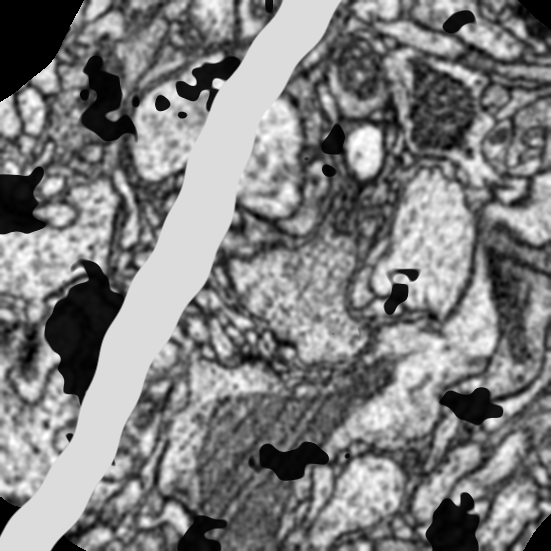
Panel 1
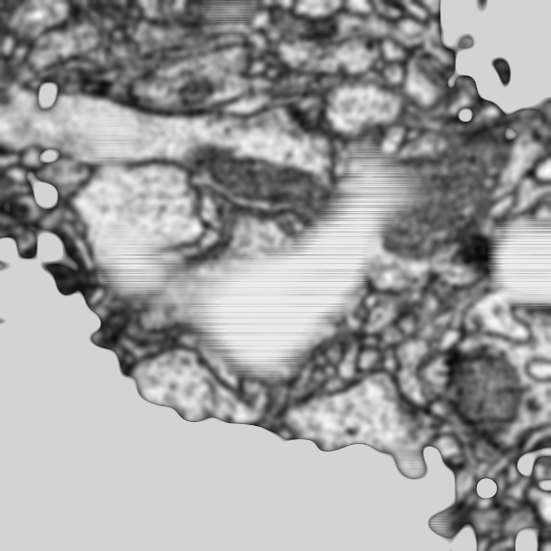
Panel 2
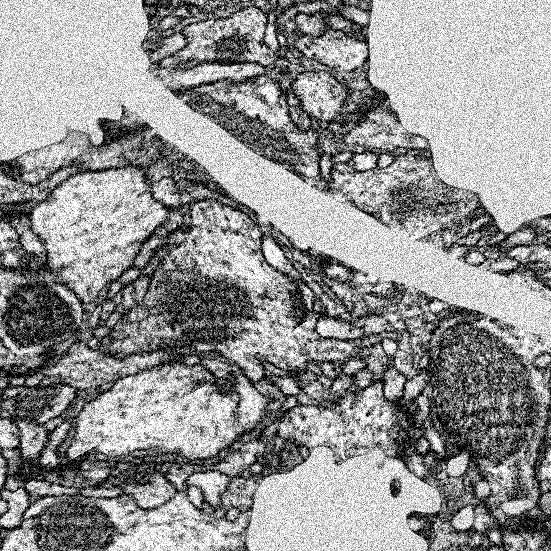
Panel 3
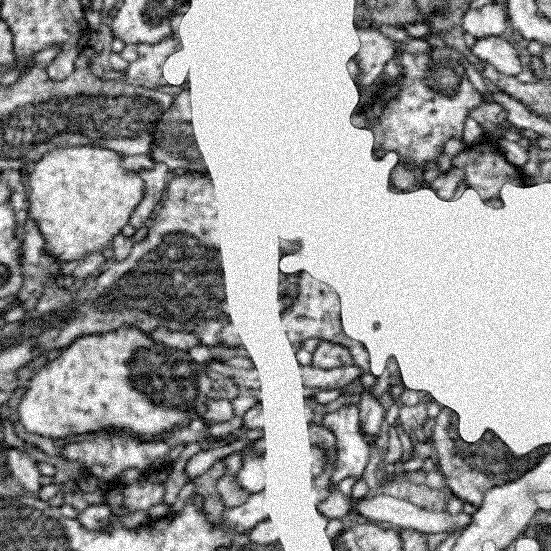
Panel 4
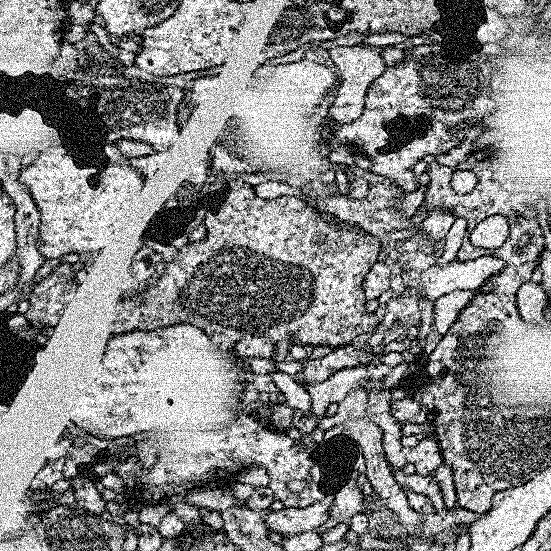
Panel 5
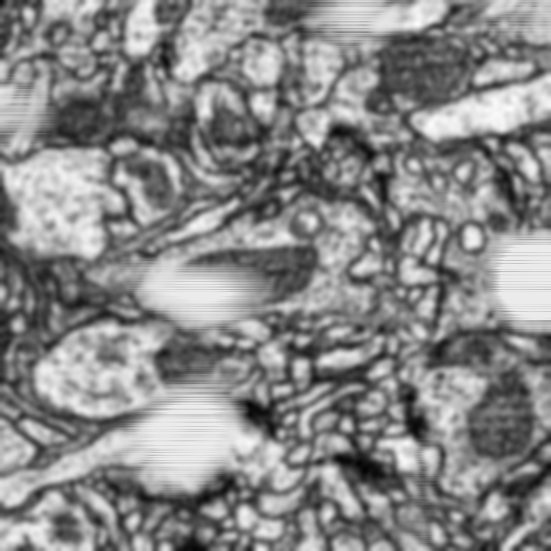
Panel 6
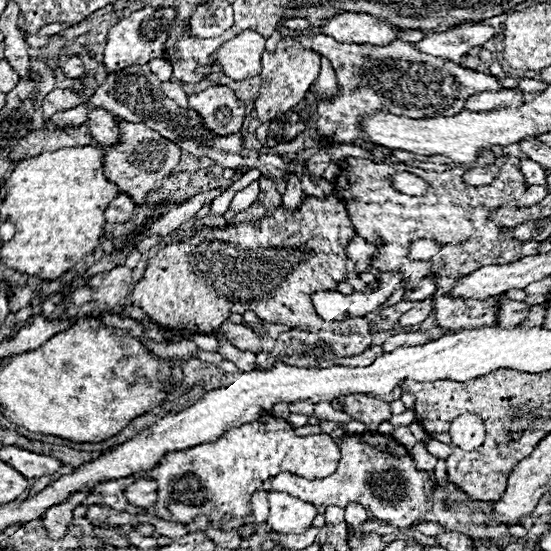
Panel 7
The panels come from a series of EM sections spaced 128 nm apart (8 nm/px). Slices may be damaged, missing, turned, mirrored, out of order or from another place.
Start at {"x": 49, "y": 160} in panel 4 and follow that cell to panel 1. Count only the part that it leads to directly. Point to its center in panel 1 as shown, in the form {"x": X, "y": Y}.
{"x": 429, "y": 249}

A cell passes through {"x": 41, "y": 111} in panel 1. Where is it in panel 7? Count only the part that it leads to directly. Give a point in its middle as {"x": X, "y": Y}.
{"x": 289, "y": 515}

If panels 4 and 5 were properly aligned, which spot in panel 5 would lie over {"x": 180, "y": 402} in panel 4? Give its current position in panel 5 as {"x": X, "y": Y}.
{"x": 233, "y": 408}

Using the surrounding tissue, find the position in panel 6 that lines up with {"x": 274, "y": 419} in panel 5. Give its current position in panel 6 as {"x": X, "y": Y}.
{"x": 254, "y": 404}

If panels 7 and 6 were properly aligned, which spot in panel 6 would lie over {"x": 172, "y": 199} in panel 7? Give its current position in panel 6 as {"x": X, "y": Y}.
{"x": 170, "y": 218}

